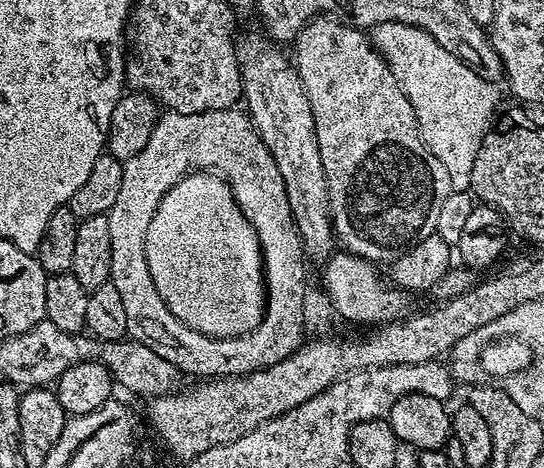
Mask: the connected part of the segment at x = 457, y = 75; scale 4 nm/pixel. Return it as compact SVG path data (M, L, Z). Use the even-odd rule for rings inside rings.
M380 22L373 30L373 41L379 54L389 64L393 76L401 84L405 96L409 96L409 104L413 104L413 112L419 121L419 130L423 134L425 144L441 165L445 172L449 172L449 184L452 191L471 188L471 173L473 172L473 160L477 160L477 148L481 148L481 140L491 129L495 111L495 89L492 83L483 78L475 77L473 71L457 56L445 52L433 36L429 36L416 26L410 26L404 22Z

